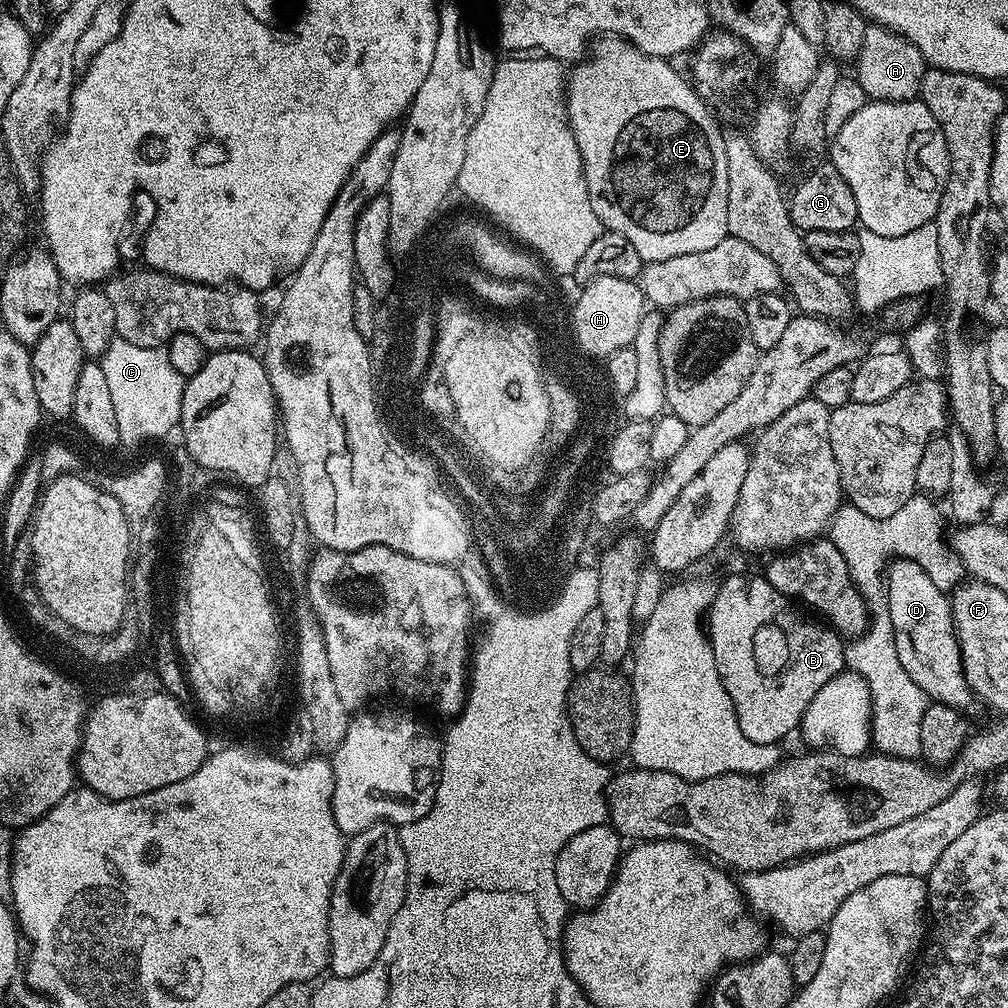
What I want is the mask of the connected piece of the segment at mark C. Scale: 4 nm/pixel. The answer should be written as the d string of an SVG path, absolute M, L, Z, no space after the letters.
M116 336L100 358L100 363L109 383L110 394L113 395L114 414L117 415L120 444L123 447L138 446L146 440L160 438L179 425L186 380L170 365L167 349L135 346Z

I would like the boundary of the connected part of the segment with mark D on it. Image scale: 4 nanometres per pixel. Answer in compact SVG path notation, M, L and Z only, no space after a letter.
M896 558L886 568L886 595L894 646L898 650L898 662L902 662L902 670L906 670L906 674L910 674L910 678L922 686L929 701L967 709L974 695L964 677L949 593L934 586L930 574L926 574L918 562Z

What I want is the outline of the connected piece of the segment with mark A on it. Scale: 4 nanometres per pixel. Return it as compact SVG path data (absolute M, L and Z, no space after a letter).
M869 23L866 36L862 38L862 50L855 58L854 67L854 78L868 95L869 101L882 102L906 102L917 99L926 71L918 46L914 46L905 36L873 23Z

